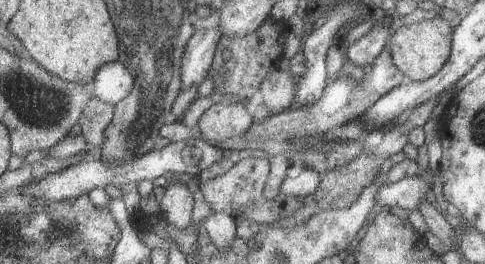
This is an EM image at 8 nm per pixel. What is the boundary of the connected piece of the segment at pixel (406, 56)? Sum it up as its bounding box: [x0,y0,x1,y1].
[387,16,452,82]

